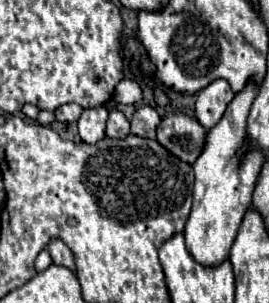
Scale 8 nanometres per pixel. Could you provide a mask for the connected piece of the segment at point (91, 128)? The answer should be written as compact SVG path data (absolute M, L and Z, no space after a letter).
M106 106L84 110L80 120L78 120L80 138L88 144L96 144L98 140L102 140L104 138L104 128L106 128L106 118L108 118Z

